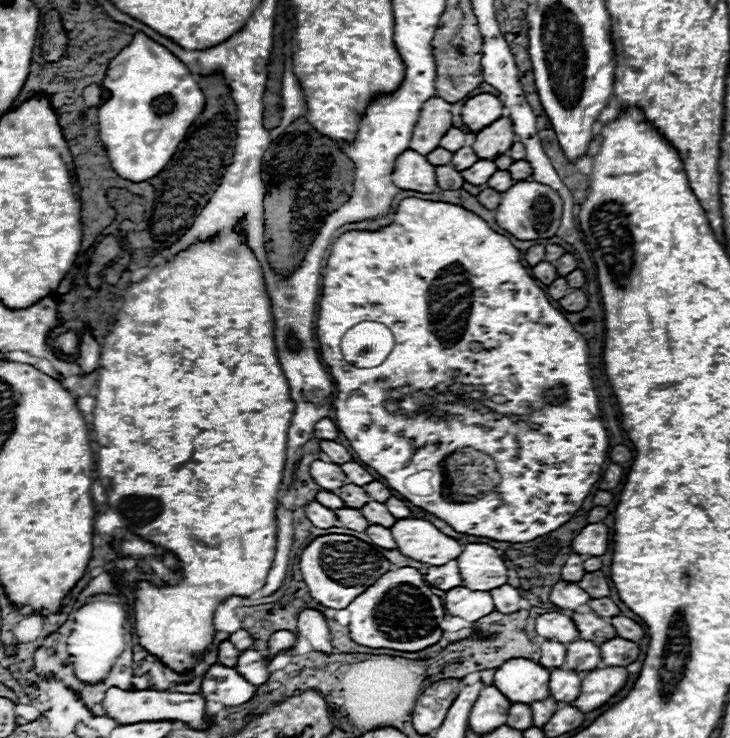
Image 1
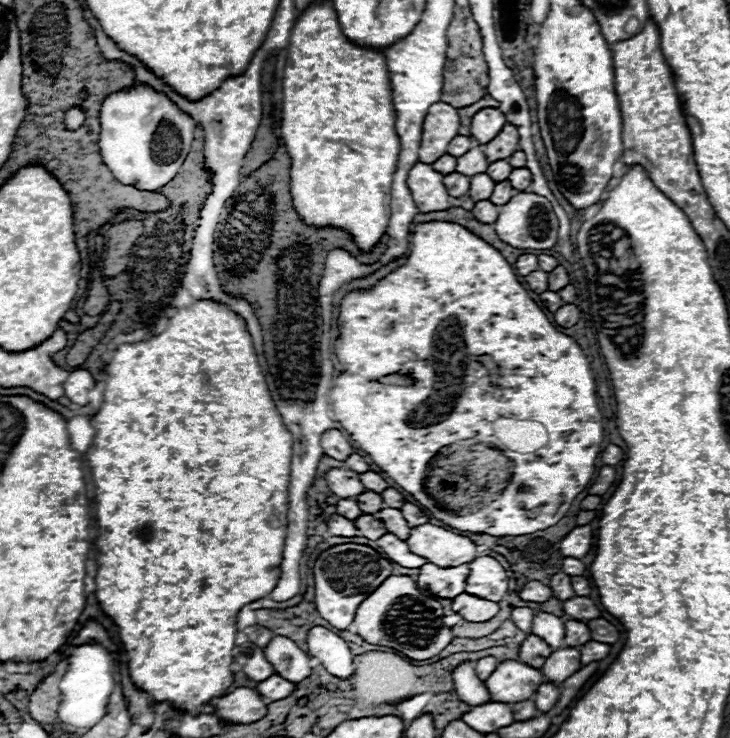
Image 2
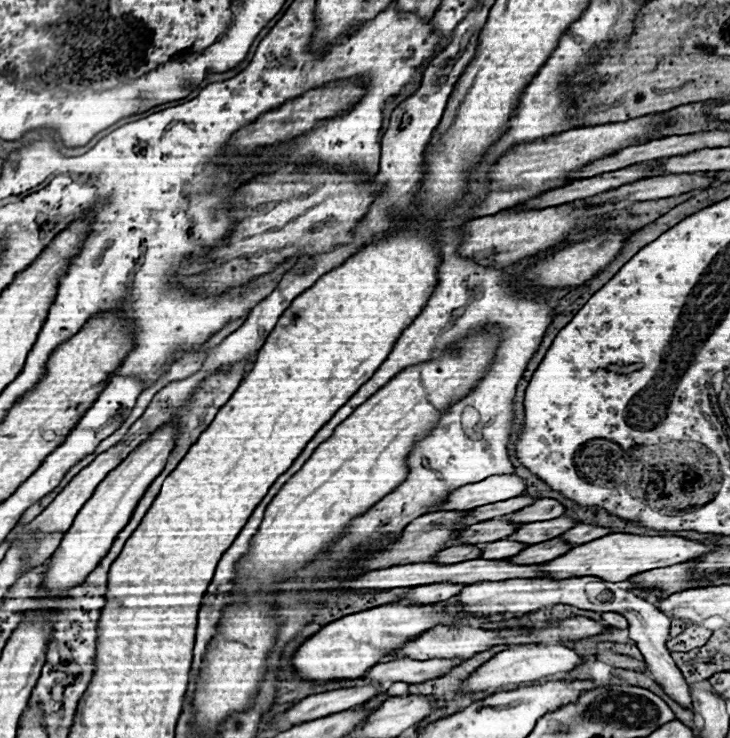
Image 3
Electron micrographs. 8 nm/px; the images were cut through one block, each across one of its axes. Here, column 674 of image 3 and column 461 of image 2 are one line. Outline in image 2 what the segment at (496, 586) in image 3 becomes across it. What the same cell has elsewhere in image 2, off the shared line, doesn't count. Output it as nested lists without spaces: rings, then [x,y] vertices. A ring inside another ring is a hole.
[[[462,662],[454,670],[452,678],[454,678],[454,690],[456,690],[456,694],[460,694],[460,700],[466,702],[468,706],[480,706],[484,702],[490,702],[488,688],[476,676],[472,662]]]

